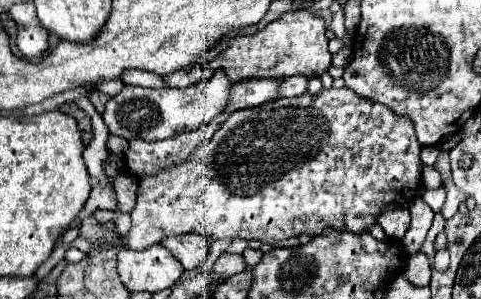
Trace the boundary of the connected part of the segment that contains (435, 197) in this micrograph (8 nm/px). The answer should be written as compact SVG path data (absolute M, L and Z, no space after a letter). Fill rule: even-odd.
M440 187L440 189L436 189L436 191L426 191L426 193L422 195L422 199L432 207L432 211L434 211L434 213L438 213L438 211L442 209L442 205L444 205L446 189L444 189L444 187Z

